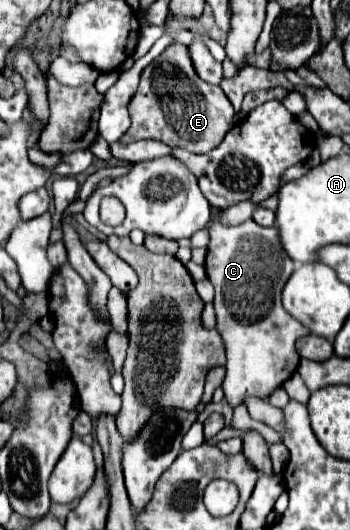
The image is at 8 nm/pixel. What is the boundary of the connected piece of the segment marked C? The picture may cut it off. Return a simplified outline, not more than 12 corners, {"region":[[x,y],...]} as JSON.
{"region":[[211,226],[225,398],[267,400],[311,334],[277,228]]}

